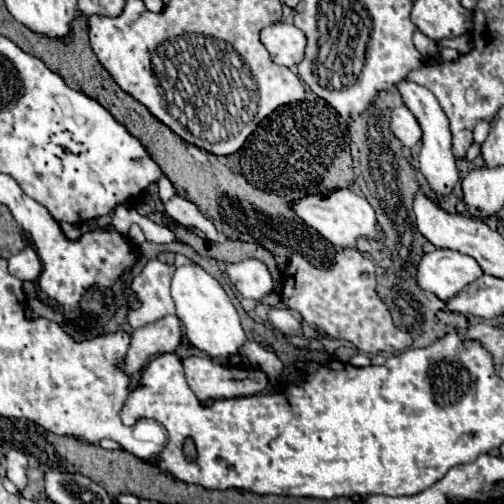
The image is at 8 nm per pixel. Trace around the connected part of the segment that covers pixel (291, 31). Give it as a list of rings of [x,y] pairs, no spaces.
[[[271,24],[261,32],[261,42],[269,50],[275,64],[295,68],[303,60],[305,34],[295,24]]]

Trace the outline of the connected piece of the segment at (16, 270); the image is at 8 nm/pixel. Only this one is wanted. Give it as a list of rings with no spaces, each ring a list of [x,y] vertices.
[[[31,246],[23,248],[19,254],[9,258],[9,272],[13,276],[17,276],[19,280],[35,282],[39,278],[41,270],[43,270],[43,266],[39,262],[39,256],[37,256],[37,252]]]

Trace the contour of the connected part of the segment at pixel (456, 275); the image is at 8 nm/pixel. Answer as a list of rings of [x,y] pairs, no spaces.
[[[433,250],[419,260],[415,282],[421,290],[429,290],[437,298],[447,300],[481,274],[483,270],[471,256],[455,250]]]

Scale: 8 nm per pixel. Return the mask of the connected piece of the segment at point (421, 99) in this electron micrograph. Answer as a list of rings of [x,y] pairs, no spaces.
[[[399,80],[397,90],[403,98],[403,104],[413,112],[413,116],[417,118],[417,122],[423,130],[421,154],[419,154],[421,174],[427,178],[427,182],[431,184],[431,188],[435,192],[439,192],[441,196],[447,196],[453,190],[455,182],[459,180],[459,172],[457,172],[457,166],[455,166],[455,156],[453,156],[453,136],[451,136],[449,120],[447,120],[443,108],[439,106],[437,98],[433,96],[433,92],[427,90],[425,86],[409,82],[409,80]]]

